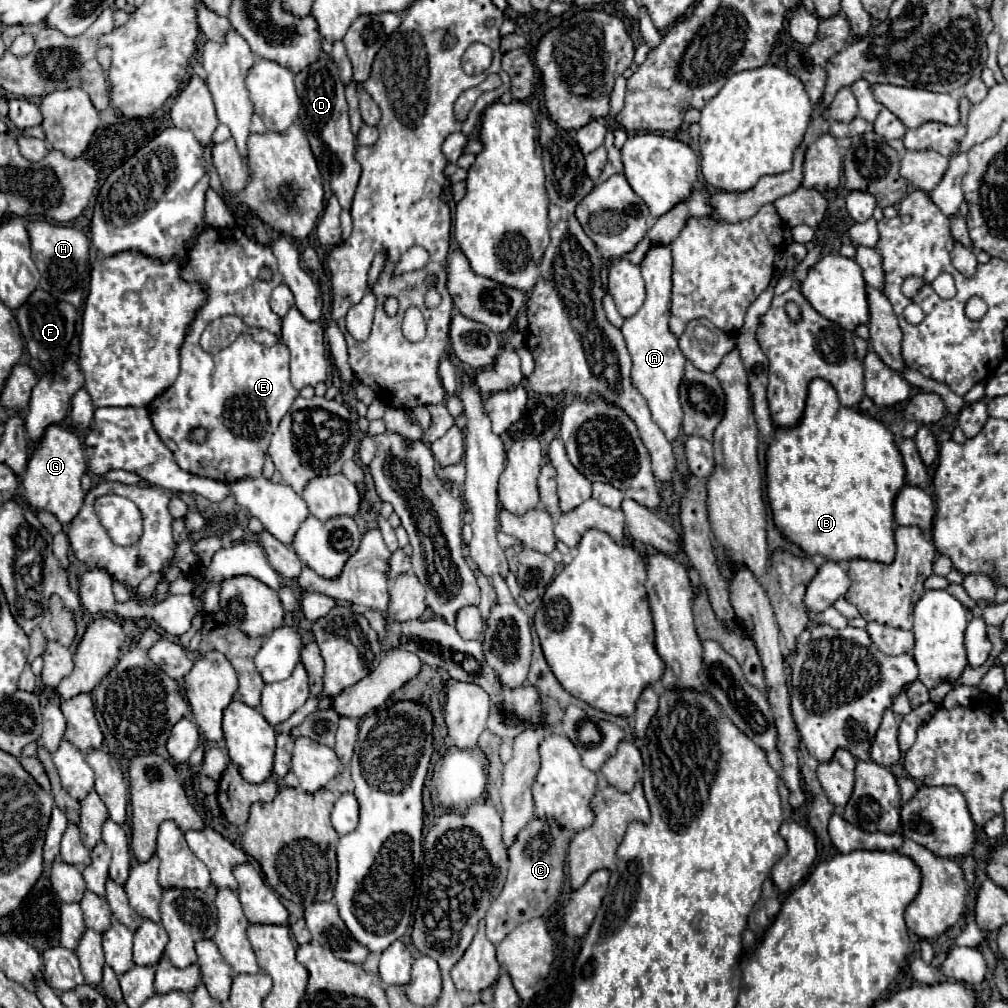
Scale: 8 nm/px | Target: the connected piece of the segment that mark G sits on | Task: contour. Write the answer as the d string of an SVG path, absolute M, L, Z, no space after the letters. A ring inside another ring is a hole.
M53 424L45 428L43 438L35 444L33 454L27 462L27 470L23 474L23 488L25 488L25 500L31 504L33 510L45 510L57 516L61 524L69 524L79 508L83 506L85 492L81 488L81 476L85 474L85 456L83 456L83 446L79 438Z

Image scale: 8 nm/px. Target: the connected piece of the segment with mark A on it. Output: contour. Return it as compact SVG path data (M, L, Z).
M651 244L651 248L647 250L639 266L641 266L641 274L645 280L647 298L643 306L639 308L639 312L625 320L625 324L621 326L621 332L625 336L627 350L633 358L631 378L637 390L647 400L653 420L661 426L661 430L665 432L669 440L675 440L681 430L681 418L683 418L677 388L683 378L685 356L681 354L677 346L677 338L669 330L669 318L671 318L669 308L671 308L671 286L673 286L671 282L671 246Z

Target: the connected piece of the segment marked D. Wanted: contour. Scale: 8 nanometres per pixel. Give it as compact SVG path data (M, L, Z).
M321 54L317 62L309 64L305 70L295 74L295 86L301 100L299 122L305 128L305 134L309 138L309 144L319 164L319 170L323 174L323 180L329 184L329 188L337 196L341 208L349 210L355 188L359 184L361 168L355 160L355 136L349 130L345 86L339 78L339 70L327 54Z

